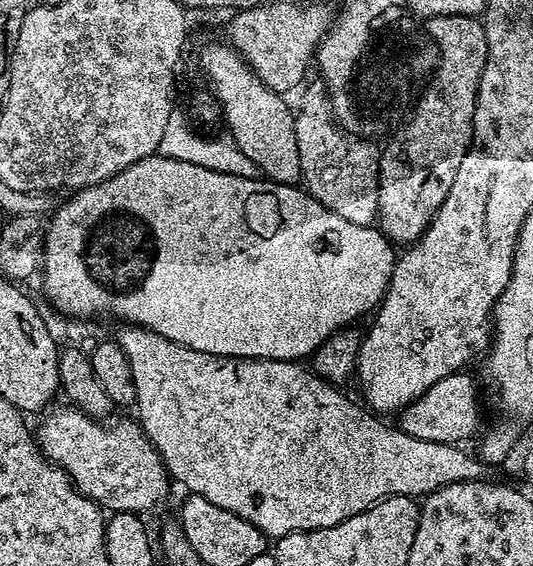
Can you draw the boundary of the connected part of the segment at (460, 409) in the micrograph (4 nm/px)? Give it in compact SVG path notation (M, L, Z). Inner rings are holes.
M460 371L433 383L425 395L403 408L397 417L398 428L403 429L413 439L429 439L433 443L467 443L479 429L479 389L467 371Z

